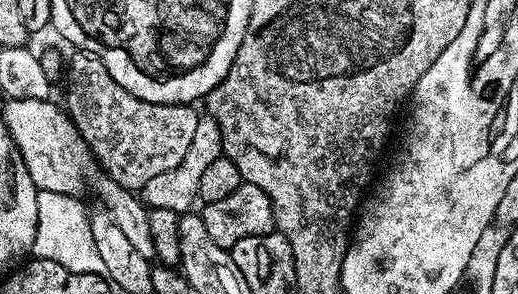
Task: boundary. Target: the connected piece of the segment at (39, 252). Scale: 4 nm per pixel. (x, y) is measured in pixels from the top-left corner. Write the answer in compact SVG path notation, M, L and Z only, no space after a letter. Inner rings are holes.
M37 191L36 197L38 198L38 226L34 234L31 255L37 260L58 262L75 272L103 273L104 263L102 262L102 258L98 258L98 246L94 246L94 234L90 234L92 217L89 209L84 209L84 204L80 201L80 198L41 191Z

